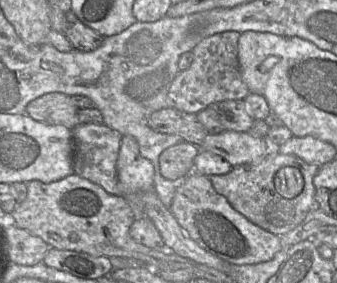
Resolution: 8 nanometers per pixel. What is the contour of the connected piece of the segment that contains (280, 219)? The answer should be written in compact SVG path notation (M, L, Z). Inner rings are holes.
M271 152L259 160L234 166L227 174L208 177L214 189L223 195L234 209L259 227L281 236L302 223L308 213L320 209L314 186L314 177L318 174L320 167L307 163L296 155Z

